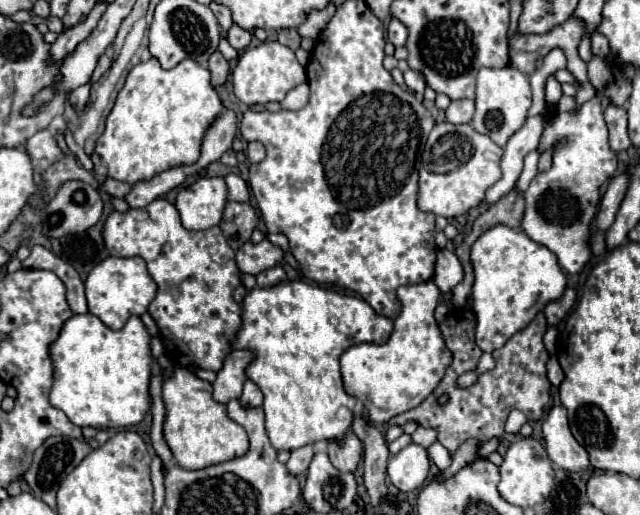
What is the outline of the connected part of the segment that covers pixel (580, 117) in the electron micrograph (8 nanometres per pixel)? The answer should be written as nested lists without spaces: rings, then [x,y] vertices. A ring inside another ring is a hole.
[[[599,95],[585,101],[573,113],[555,111],[545,123],[539,147],[543,147],[543,151],[553,149],[553,165],[549,170],[537,173],[529,183],[529,189],[523,193],[525,211],[521,229],[533,241],[553,251],[559,265],[573,275],[591,259],[589,239],[601,199],[599,189],[617,169],[617,155],[609,149]]]

